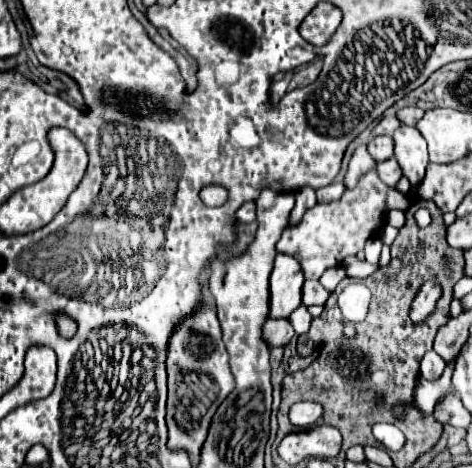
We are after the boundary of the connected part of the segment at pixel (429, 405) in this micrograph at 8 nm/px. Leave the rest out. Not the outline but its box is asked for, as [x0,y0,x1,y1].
[415,363,453,413]

